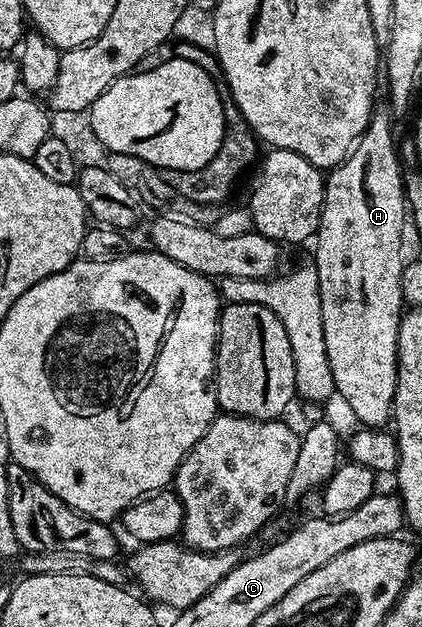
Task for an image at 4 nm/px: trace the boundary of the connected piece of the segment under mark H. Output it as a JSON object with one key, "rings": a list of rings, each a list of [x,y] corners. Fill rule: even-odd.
{"rings":[[[373,111],[372,120],[368,129],[360,135],[355,148],[348,153],[337,168],[327,173],[324,181],[324,205],[320,215],[320,228],[316,231],[314,245],[316,244],[316,260],[314,267],[318,274],[318,286],[322,298],[322,334],[326,334],[326,358],[330,358],[330,374],[334,374],[334,386],[338,396],[348,403],[348,408],[360,419],[359,423],[366,428],[383,429],[384,423],[389,423],[392,414],[392,399],[396,397],[396,343],[398,342],[398,326],[402,309],[405,307],[402,294],[402,272],[404,265],[399,253],[399,244],[403,242],[406,222],[406,204],[404,208],[404,176],[400,173],[400,160],[396,157],[396,140],[392,137],[393,117],[387,111]]]}

